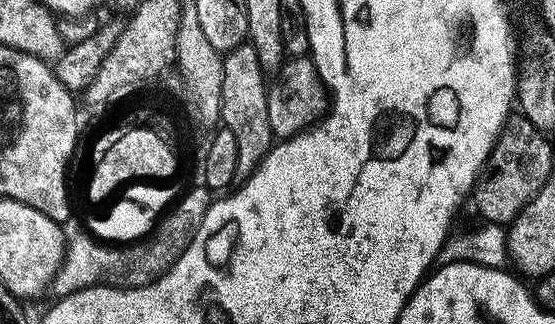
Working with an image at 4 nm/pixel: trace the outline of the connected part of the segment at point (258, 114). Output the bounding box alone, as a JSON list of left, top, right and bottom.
[220,42,276,178]

